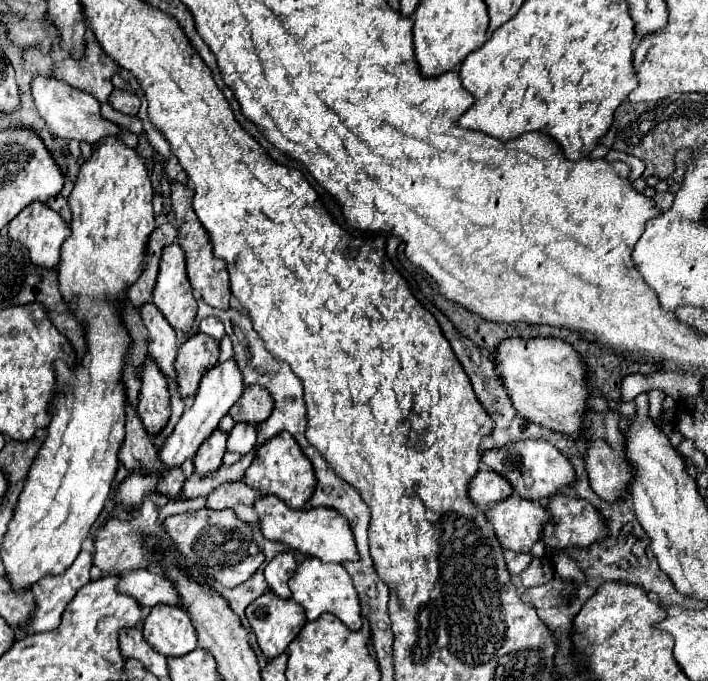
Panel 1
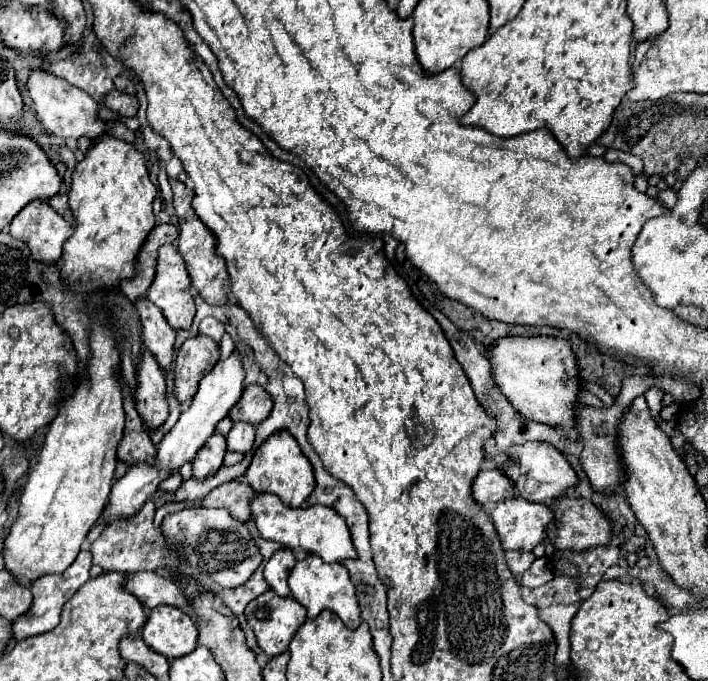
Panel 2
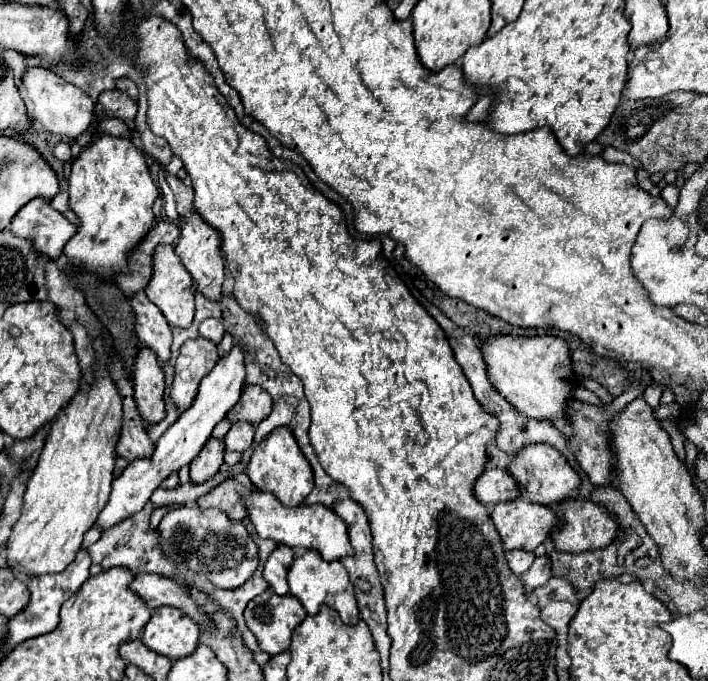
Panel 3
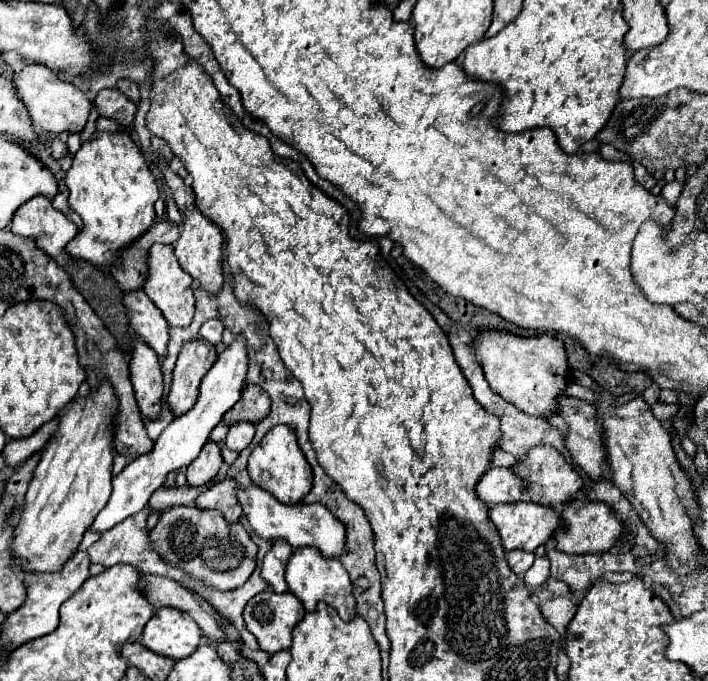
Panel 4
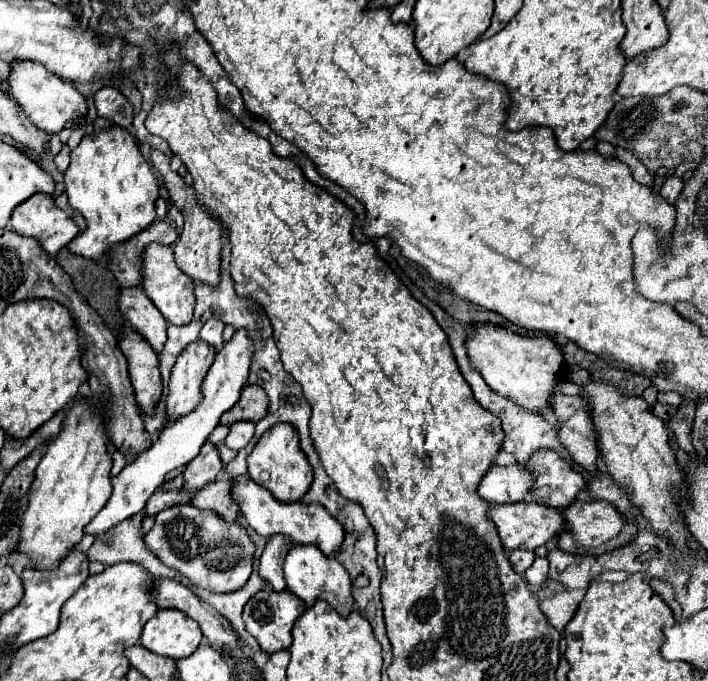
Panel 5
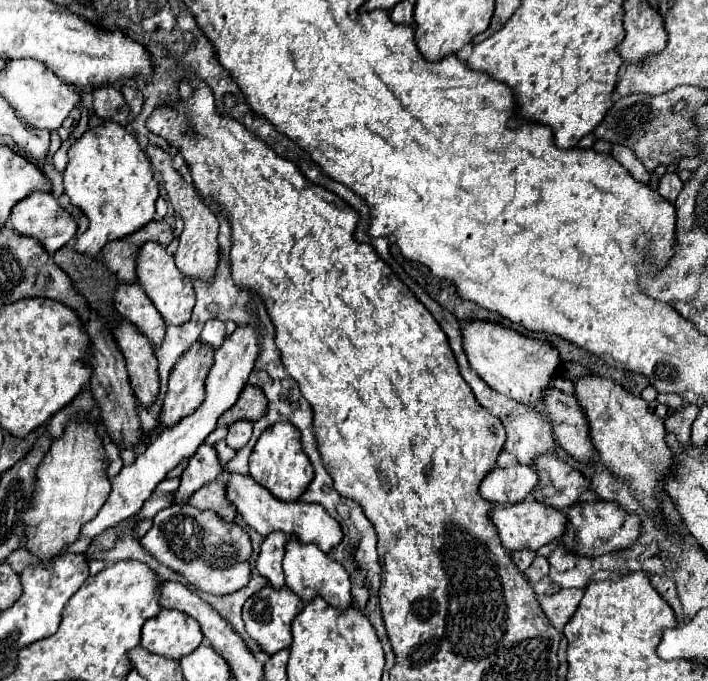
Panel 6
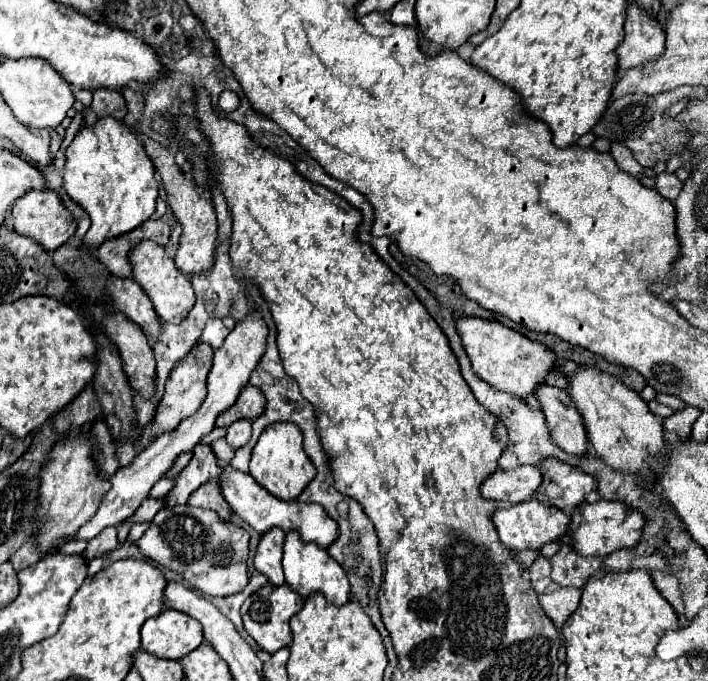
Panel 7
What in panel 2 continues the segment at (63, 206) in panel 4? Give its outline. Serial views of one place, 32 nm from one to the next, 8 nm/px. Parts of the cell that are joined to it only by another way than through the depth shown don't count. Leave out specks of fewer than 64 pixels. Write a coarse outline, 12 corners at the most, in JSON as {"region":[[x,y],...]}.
{"region":[[60,190],[48,204],[72,224],[68,192]]}

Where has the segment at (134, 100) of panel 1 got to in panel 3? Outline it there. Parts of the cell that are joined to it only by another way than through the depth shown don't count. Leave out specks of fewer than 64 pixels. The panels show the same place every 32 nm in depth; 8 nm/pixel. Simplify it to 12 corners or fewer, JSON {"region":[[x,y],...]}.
{"region":[[116,88],[98,96],[104,114],[132,122],[138,104]]}

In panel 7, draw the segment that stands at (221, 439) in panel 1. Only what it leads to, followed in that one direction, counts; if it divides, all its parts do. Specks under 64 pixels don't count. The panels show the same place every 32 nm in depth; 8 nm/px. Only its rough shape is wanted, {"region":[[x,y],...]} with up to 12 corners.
{"region":[[198,444],[190,464],[174,478],[164,508],[184,504],[220,468],[210,446]]}

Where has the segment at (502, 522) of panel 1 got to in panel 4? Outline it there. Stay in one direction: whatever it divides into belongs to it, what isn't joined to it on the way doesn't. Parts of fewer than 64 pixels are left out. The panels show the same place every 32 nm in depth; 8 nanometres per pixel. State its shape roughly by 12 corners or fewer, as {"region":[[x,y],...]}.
{"region":[[530,500],[492,506],[506,552],[534,552],[560,528],[554,508]]}

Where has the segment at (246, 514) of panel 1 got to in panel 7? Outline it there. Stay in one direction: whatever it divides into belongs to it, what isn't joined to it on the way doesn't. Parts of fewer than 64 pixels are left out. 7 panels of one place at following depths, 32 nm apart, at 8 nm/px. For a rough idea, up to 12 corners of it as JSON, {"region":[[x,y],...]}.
{"region":[[216,480],[202,484],[188,498],[190,506],[230,518],[230,508],[216,490]]}

